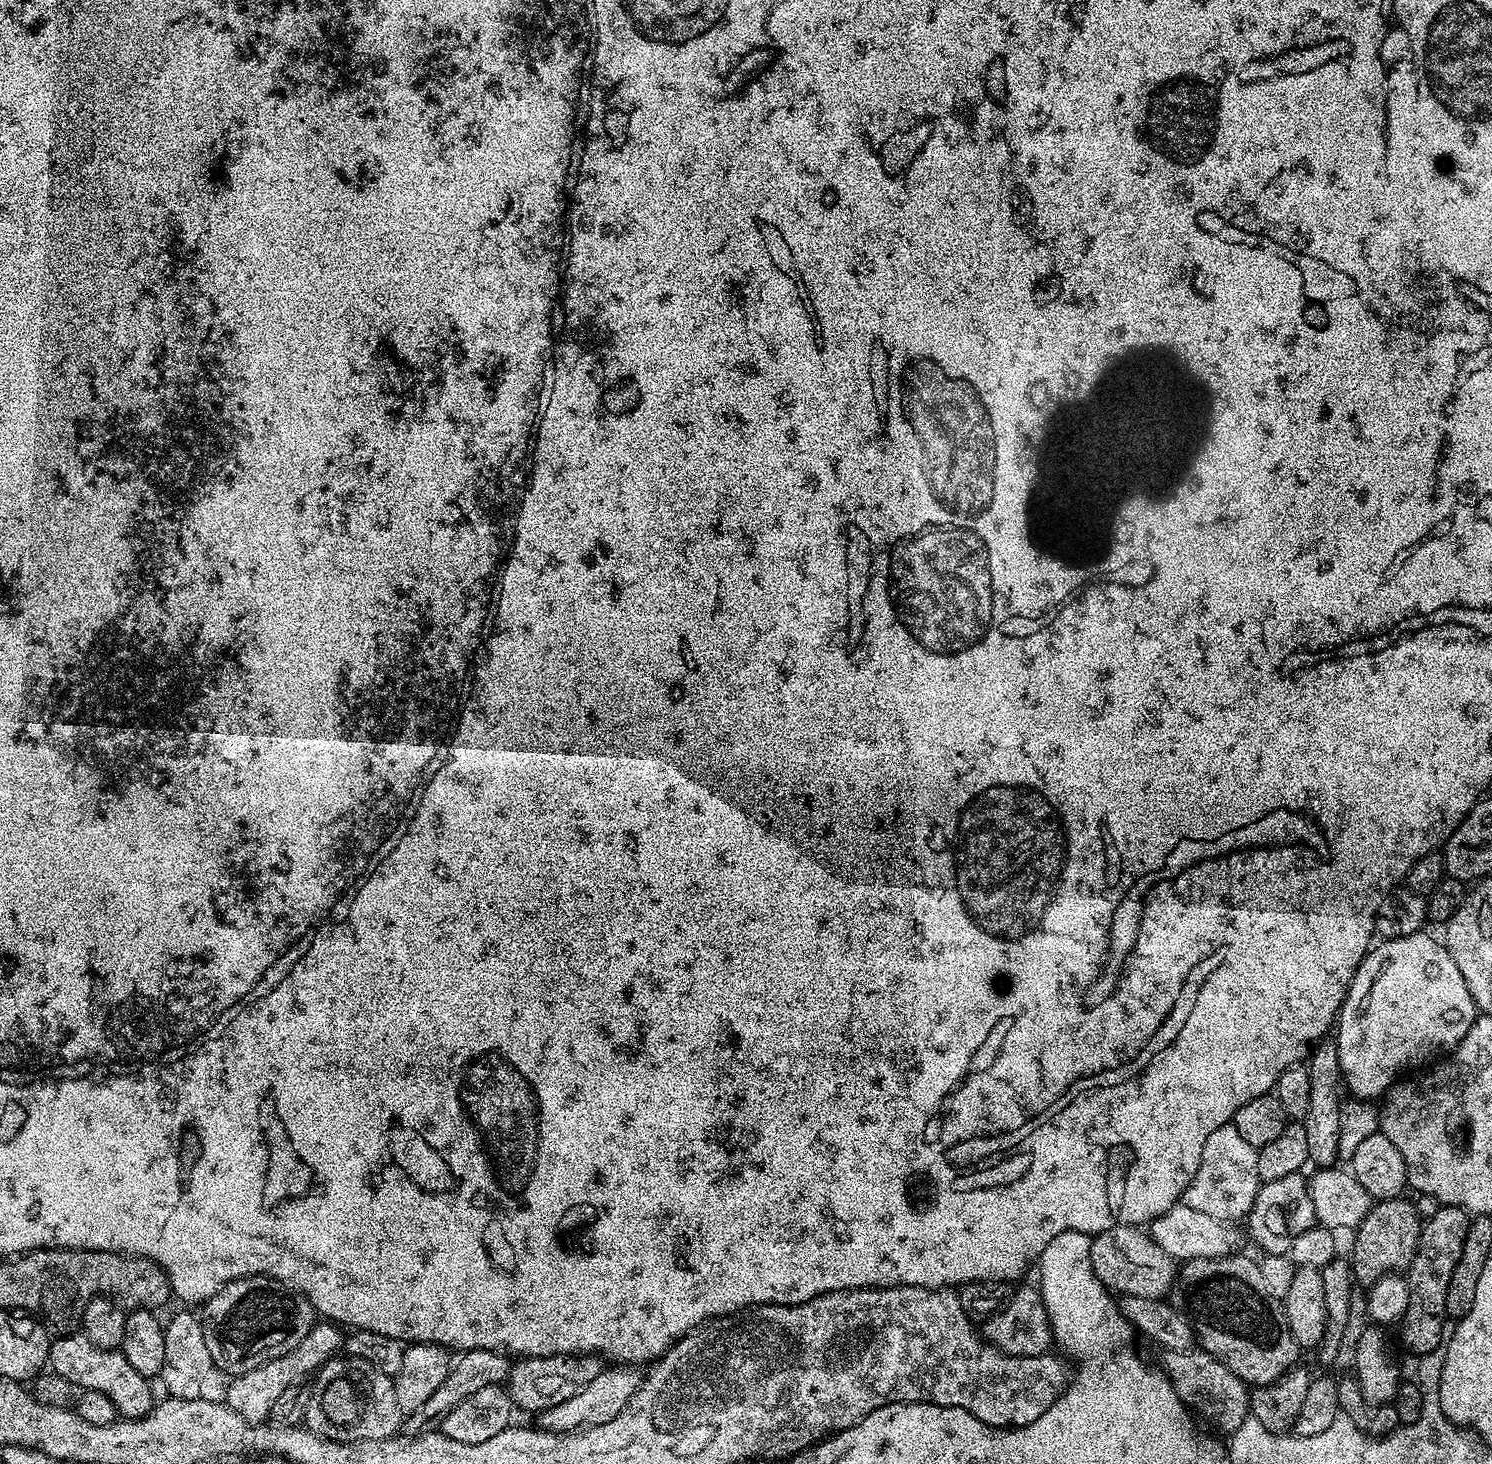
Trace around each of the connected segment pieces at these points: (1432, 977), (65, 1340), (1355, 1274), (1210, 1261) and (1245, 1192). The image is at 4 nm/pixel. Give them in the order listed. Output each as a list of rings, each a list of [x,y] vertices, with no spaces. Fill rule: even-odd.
[[[1421,930],[1409,936],[1377,943],[1360,963],[1348,985],[1334,1028],[1334,1039],[1342,1080],[1347,1091],[1348,1088],[1352,1091],[1349,1093],[1353,1097],[1369,1102],[1375,1101],[1375,1096],[1383,1097],[1411,1060],[1420,1060],[1439,1048],[1455,1048],[1466,1030],[1470,1030],[1476,1021],[1476,1003],[1474,998],[1470,998],[1470,990],[1466,990],[1466,982],[1458,966],[1454,966],[1454,958],[1450,958],[1447,948],[1437,937],[1435,940],[1426,933]]]
[[[82,1334],[64,1336],[61,1340],[53,1339],[48,1349],[48,1363],[55,1375],[66,1378],[77,1389],[97,1392],[110,1398],[116,1407],[117,1417],[137,1420],[154,1407],[149,1377],[138,1374],[138,1370],[126,1362],[123,1352],[95,1348]]]
[[[1408,1198],[1375,1201],[1366,1218],[1362,1218],[1362,1222],[1354,1229],[1353,1236],[1356,1237],[1352,1240],[1350,1255],[1353,1281],[1357,1285],[1371,1286],[1378,1282],[1378,1278],[1407,1269],[1416,1253],[1421,1227],[1422,1215]]]
[[[1233,1254],[1183,1261],[1179,1265],[1170,1300],[1180,1312],[1190,1314],[1192,1331],[1195,1332],[1195,1339],[1203,1351],[1219,1358],[1238,1379],[1249,1386],[1272,1384],[1279,1376],[1284,1376],[1291,1368],[1297,1367],[1299,1360],[1296,1359],[1302,1355],[1302,1349],[1299,1342],[1288,1332],[1281,1301],[1274,1299],[1266,1291],[1259,1263],[1244,1255]],[[1216,1320],[1232,1320],[1232,1325],[1223,1328],[1222,1325],[1216,1324]]]
[[[1235,1123],[1223,1124],[1218,1126],[1218,1130],[1214,1130],[1214,1134],[1210,1134],[1210,1138],[1206,1138],[1202,1162],[1198,1162],[1198,1174],[1194,1174],[1182,1200],[1195,1212],[1210,1214],[1210,1218],[1240,1222],[1254,1206],[1254,1198],[1261,1183],[1258,1174],[1258,1149],[1250,1146],[1250,1142],[1246,1142],[1242,1134],[1238,1134]]]

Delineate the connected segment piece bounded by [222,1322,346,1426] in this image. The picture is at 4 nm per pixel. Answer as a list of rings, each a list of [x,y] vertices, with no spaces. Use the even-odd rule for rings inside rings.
[[[331,1322],[313,1323],[310,1334],[306,1334],[306,1338],[302,1338],[302,1342],[298,1342],[298,1346],[290,1350],[290,1354],[282,1354],[282,1358],[274,1358],[254,1370],[246,1370],[246,1374],[231,1377],[227,1381],[228,1389],[222,1396],[223,1403],[227,1404],[230,1410],[237,1412],[248,1424],[263,1425],[271,1417],[276,1399],[289,1386],[300,1384],[303,1376],[311,1377],[319,1372],[341,1351],[345,1339],[345,1333],[337,1325]]]

